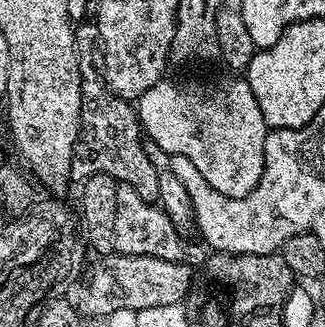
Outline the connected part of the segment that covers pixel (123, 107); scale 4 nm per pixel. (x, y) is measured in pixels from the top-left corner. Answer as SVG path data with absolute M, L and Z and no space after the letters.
M95 23L78 24L73 30L77 40L77 62L81 76L81 126L73 148L70 178L77 183L96 173L111 175L122 185L135 187L142 199L156 202L159 195L159 175L147 159L143 144L143 130L137 119L136 108L130 102L116 97L105 86L99 62L103 54L99 48L101 36Z

